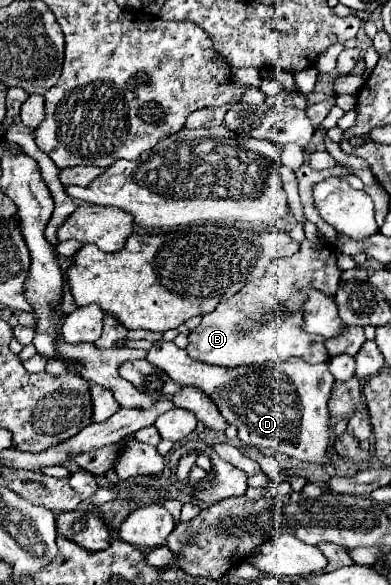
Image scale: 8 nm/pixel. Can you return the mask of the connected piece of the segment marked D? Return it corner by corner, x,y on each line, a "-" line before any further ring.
158,340
148,350
146,360
168,372
168,376
178,382
180,386
196,386
202,392
206,392
212,402
218,406
222,416
228,424
234,424
238,428
238,438
246,442
248,446
254,446
258,450
274,448
290,458
310,462
316,466
328,464
328,442
330,442
330,412
328,412
328,400
334,386
334,378
328,372
326,364
304,364
302,360
288,360
280,366
276,364
262,364
262,366
240,366
240,368
224,368
224,366
210,366
200,364
186,356
186,350
178,348
174,342

